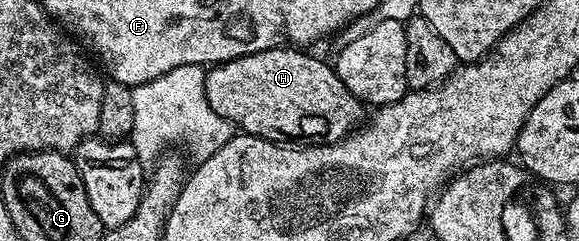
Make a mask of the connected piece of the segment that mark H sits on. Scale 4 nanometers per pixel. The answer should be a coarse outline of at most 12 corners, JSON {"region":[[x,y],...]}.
{"region":[[295,46],[214,65],[209,106],[240,133],[336,144],[365,105]]}

